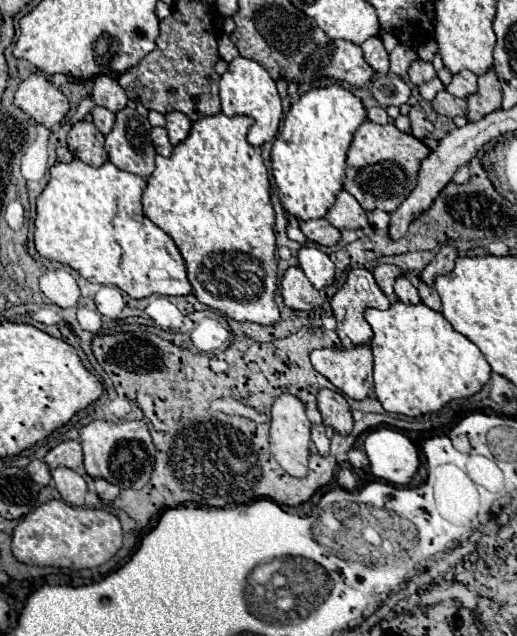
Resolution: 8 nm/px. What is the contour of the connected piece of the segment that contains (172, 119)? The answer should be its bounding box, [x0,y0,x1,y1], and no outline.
[164,110,192,146]

